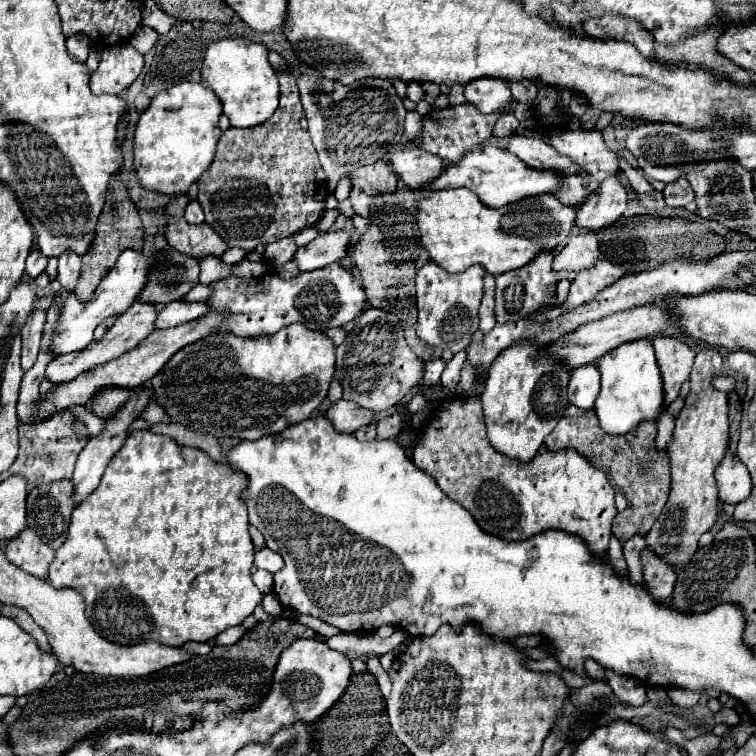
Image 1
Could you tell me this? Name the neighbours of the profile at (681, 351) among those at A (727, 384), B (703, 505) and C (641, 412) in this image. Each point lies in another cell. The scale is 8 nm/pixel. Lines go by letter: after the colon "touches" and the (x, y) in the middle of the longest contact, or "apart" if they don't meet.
A: apart
B: touches (692, 365)
C: touches (660, 371)

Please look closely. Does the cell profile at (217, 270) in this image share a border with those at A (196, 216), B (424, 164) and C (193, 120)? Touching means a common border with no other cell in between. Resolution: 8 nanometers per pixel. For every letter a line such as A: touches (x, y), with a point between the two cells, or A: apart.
A: apart
B: apart
C: apart

